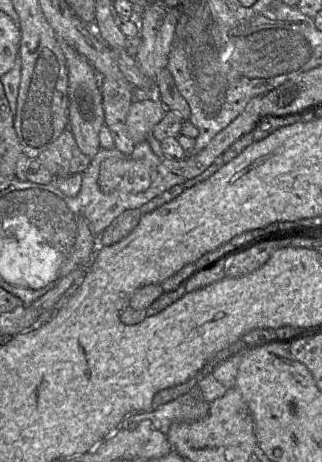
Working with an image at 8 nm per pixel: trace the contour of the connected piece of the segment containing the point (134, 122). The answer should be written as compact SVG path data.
M159 99L134 100L127 116L127 129L133 142L145 141L167 111Z

